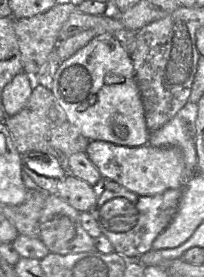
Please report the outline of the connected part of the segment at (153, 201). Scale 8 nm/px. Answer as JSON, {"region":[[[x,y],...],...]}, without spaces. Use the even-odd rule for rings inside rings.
{"region":[[[101,178],[94,186],[95,204],[88,210],[95,219],[101,234],[106,236],[114,252],[127,260],[136,260],[152,249],[155,238],[162,233],[176,214],[181,189],[168,189],[154,196],[140,196],[128,191],[115,181]]]}

